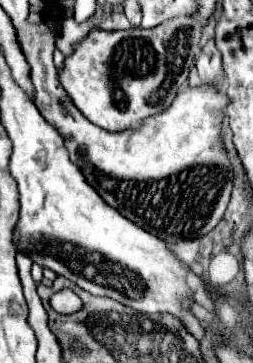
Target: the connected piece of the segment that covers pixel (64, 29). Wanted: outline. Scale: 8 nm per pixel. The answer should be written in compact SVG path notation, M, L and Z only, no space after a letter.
M72 17L62 19L62 21L60 21L60 27L58 27L58 33L56 33L56 47L58 47L64 55L68 55L70 49L72 49L72 45L78 43L84 35L88 35L88 31L90 31L92 27L94 27L92 19L88 19L88 21L84 21L84 23L76 23Z

